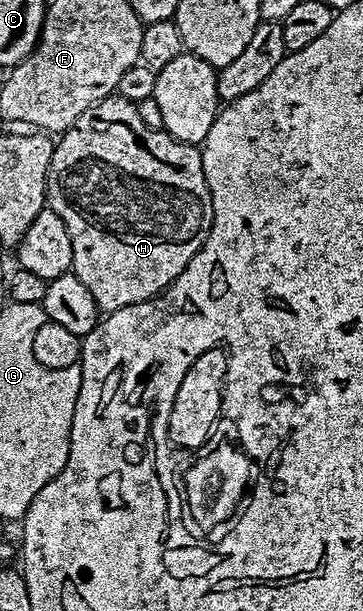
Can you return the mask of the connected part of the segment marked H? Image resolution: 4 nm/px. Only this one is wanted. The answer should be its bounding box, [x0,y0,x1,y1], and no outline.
[47,96,211,315]

